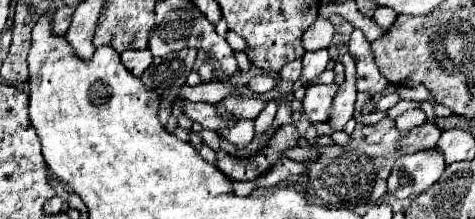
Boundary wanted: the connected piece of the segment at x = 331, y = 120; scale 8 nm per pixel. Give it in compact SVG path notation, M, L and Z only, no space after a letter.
M350 54L338 56L338 62L342 62L346 66L346 82L338 88L338 94L334 96L334 102L332 102L332 108L328 114L328 126L334 130L344 130L346 122L354 114L354 100L358 94L356 86L354 86L356 84L356 78L354 78L356 66L354 66L354 60Z

